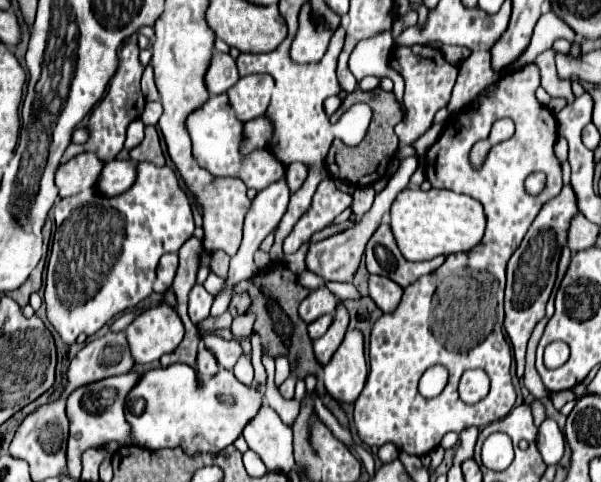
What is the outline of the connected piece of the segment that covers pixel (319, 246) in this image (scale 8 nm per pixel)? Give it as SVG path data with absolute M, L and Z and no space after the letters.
M406 157L406 159L402 159L398 173L388 181L388 185L384 187L384 191L380 191L380 193L376 195L374 207L372 207L362 219L356 219L356 223L354 223L350 229L346 229L346 231L342 231L342 233L338 233L338 235L332 235L332 237L328 237L328 239L324 239L324 241L318 241L318 243L312 243L312 245L310 245L308 255L306 255L306 267L308 267L312 273L318 273L320 277L324 277L326 281L352 281L352 277L354 277L354 273L356 273L356 269L358 269L360 257L362 257L362 253L364 253L364 247L366 247L370 235L372 235L372 233L376 231L376 227L382 223L382 219L384 219L386 211L390 209L392 201L396 199L396 195L398 195L402 189L406 189L408 181L410 181L410 175L416 171L416 165L418 165L416 157Z

